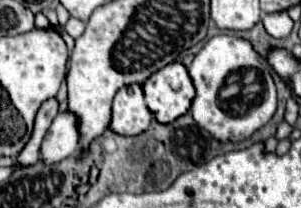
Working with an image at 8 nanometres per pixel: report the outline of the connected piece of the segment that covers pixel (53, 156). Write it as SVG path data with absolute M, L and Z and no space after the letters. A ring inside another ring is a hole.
M60 112L50 130L44 136L40 156L44 162L56 164L68 156L72 156L80 146L80 136L78 136L78 118L72 112Z

